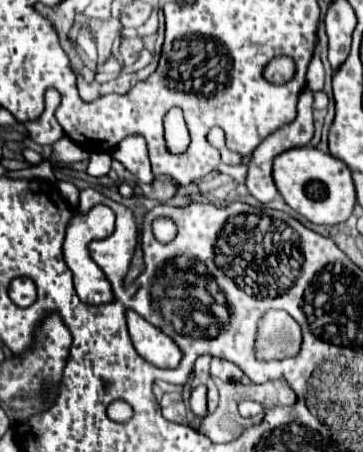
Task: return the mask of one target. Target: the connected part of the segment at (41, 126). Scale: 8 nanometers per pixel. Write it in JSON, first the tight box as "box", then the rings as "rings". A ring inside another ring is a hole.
{"box":[24,90,64,144],"rings":[[[48,90],[46,92],[46,110],[42,112],[42,116],[38,116],[38,120],[32,120],[32,122],[24,124],[28,136],[34,142],[38,142],[38,144],[54,144],[56,140],[60,140],[64,136],[62,126],[54,118],[56,106],[58,106],[58,92]]]}

